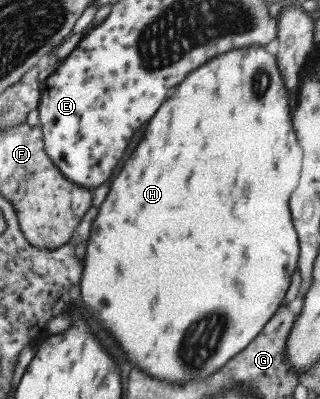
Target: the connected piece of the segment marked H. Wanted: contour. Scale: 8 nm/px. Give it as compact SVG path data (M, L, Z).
M246 45L216 55L176 84L174 94L165 98L147 120L140 142L124 162L124 168L116 174L116 180L112 180L108 196L98 208L90 228L86 254L81 262L78 302L82 303L88 315L90 313L91 319L98 320L101 327L112 334L132 367L142 369L150 377L170 383L184 383L214 373L255 338L284 300L299 255L298 238L289 212L289 196L298 182L302 160L302 149L292 128L289 95L276 66L276 57L266 52L264 46Z

